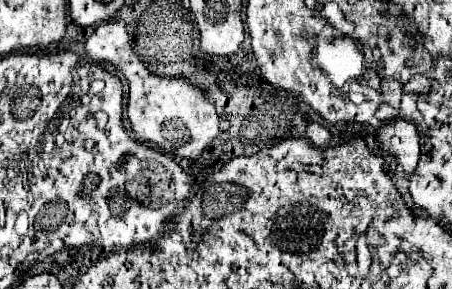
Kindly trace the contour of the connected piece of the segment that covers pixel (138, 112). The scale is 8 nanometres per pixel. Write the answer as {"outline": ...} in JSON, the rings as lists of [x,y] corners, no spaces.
{"outline":[[[104,22],[84,44],[88,60],[104,60],[116,66],[128,80],[128,120],[134,138],[142,144],[154,144],[170,158],[198,160],[204,148],[218,136],[218,114],[202,90],[192,86],[184,78],[164,78],[160,70],[154,70],[154,52],[148,50],[148,62],[134,54],[124,22]]]}

